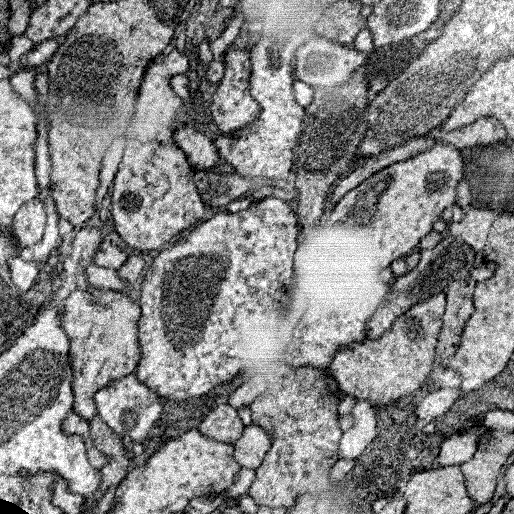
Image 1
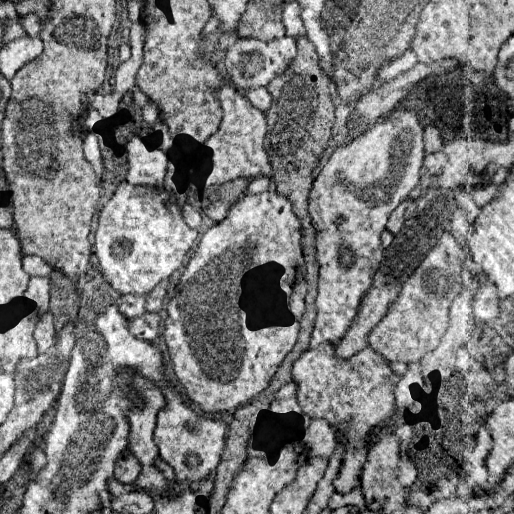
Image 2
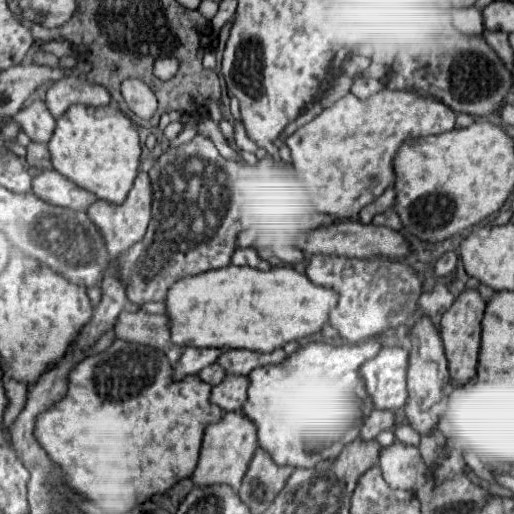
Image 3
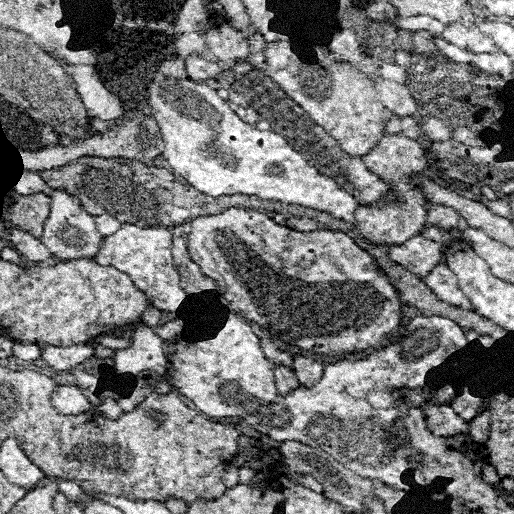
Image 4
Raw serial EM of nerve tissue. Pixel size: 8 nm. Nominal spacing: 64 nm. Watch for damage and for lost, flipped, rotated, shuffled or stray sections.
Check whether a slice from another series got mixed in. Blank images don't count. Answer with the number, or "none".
3

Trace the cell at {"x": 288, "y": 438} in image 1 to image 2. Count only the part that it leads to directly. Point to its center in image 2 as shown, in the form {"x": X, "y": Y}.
{"x": 357, "y": 396}

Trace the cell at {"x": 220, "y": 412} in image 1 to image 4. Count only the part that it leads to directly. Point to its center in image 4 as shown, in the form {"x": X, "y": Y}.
{"x": 442, "y": 281}

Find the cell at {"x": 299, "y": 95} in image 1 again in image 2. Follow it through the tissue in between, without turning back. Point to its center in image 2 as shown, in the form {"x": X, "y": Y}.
{"x": 261, "y": 98}

